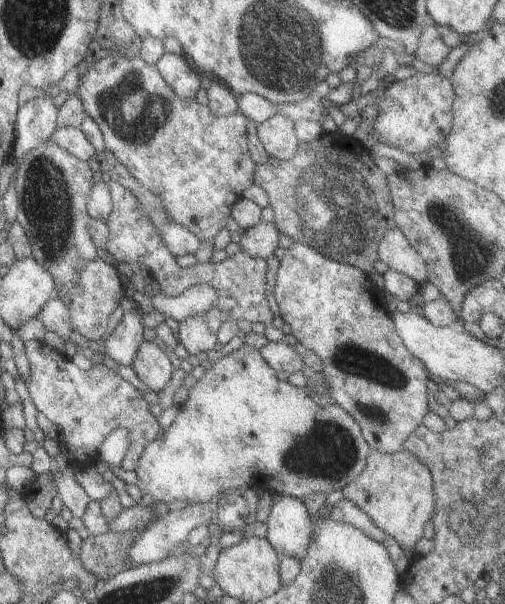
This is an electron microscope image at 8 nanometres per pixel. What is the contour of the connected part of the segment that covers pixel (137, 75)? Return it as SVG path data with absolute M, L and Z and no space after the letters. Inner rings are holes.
M107 56L89 66L85 74L71 69L55 88L81 99L85 112L101 128L106 149L137 182L141 182L141 186L157 194L163 214L167 214L169 220L185 226L200 242L214 242L219 230L227 226L233 204L243 197L249 186L255 184L255 163L249 152L248 140L250 119L239 110L229 116L216 116L208 105L199 104L195 99L179 98L167 86L155 64L147 64L138 56Z

